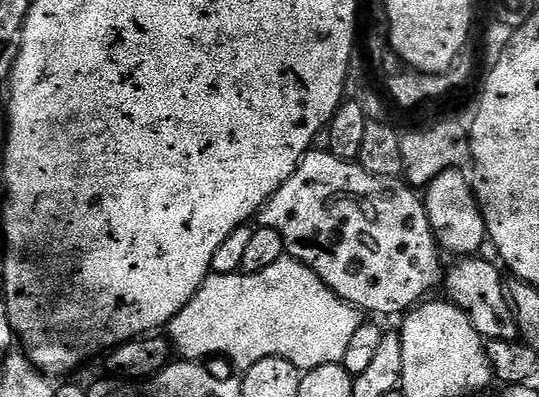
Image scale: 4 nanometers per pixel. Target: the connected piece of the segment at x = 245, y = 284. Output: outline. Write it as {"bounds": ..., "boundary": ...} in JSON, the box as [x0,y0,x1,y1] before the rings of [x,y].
{"bounds":[167,256,362,372],"boundary":[[[286,256],[275,260],[271,268],[263,268],[263,272],[210,273],[199,292],[195,292],[189,303],[169,321],[167,337],[174,351],[185,360],[209,360],[205,358],[222,354],[238,366],[238,371],[244,372],[251,368],[251,364],[259,364],[259,360],[267,356],[279,356],[283,360],[291,360],[291,364],[304,372],[323,364],[341,363],[362,321],[362,311],[327,288],[310,266]]]}

